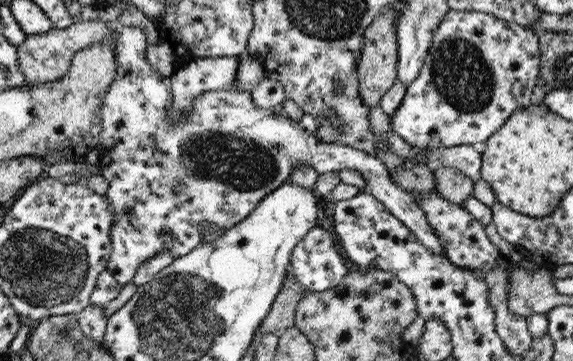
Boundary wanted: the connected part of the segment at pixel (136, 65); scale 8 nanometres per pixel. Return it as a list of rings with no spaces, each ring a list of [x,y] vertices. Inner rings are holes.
[[[120,27],[121,33],[119,33],[119,40],[115,43],[116,49],[116,71],[117,75],[113,84],[109,86],[107,93],[104,97],[103,107],[102,107],[102,130],[100,134],[100,161],[99,166],[101,169],[101,175],[105,178],[108,183],[107,191],[104,193],[108,202],[110,203],[110,209],[112,207],[112,212],[114,213],[114,224],[110,227],[110,240],[112,241],[112,250],[110,253],[109,261],[107,262],[106,269],[112,274],[114,281],[119,283],[122,287],[126,284],[132,282],[135,278],[135,272],[137,268],[145,263],[148,259],[155,257],[157,253],[161,250],[171,250],[176,257],[181,257],[187,255],[190,251],[193,251],[196,247],[200,246],[201,232],[209,228],[210,230],[216,230],[217,228],[223,228],[225,230],[237,225],[240,221],[243,221],[252,211],[255,206],[262,201],[262,199],[271,193],[274,189],[277,189],[283,182],[289,179],[293,168],[296,165],[303,164],[313,167],[318,174],[325,172],[338,172],[346,169],[355,168],[359,171],[363,178],[365,178],[366,191],[376,197],[399,221],[403,222],[416,237],[416,240],[423,242],[427,249],[430,249],[433,253],[442,255],[446,257],[445,248],[442,246],[441,240],[437,237],[437,234],[433,231],[433,228],[427,223],[425,219],[423,210],[418,206],[415,198],[404,188],[401,187],[397,182],[392,180],[392,177],[387,173],[387,169],[384,163],[377,159],[374,155],[370,156],[363,151],[358,151],[350,146],[345,146],[341,144],[323,142],[317,140],[315,135],[309,134],[305,128],[299,123],[299,120],[293,120],[285,117],[284,115],[277,115],[269,109],[259,109],[257,105],[254,104],[252,100],[252,94],[247,91],[241,91],[240,89],[231,90],[215,90],[210,92],[203,92],[199,94],[192,103],[192,110],[190,114],[186,117],[186,120],[179,122],[178,124],[170,124],[168,122],[168,111],[170,107],[174,105],[172,101],[172,86],[170,77],[163,77],[159,75],[157,71],[147,62],[146,52],[147,41],[145,34],[137,27]],[[160,233],[173,233],[175,239],[165,243],[158,235]]]

